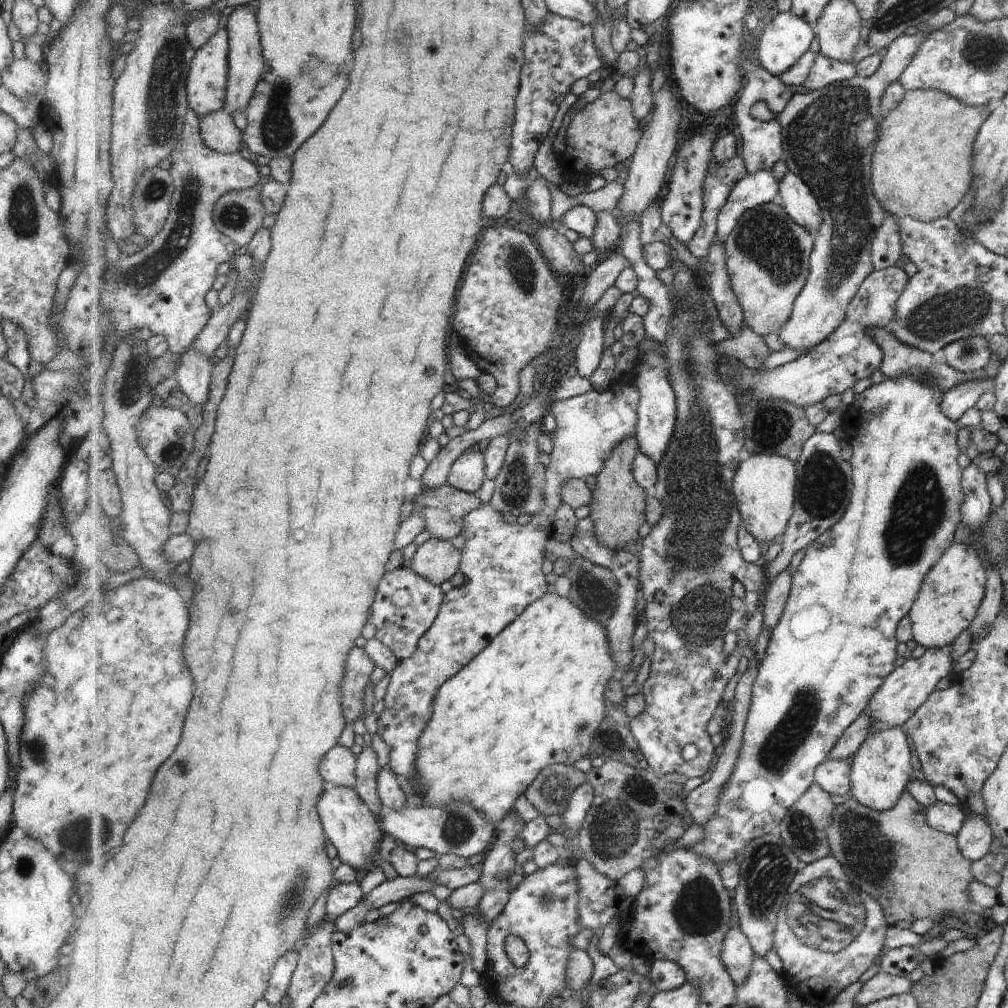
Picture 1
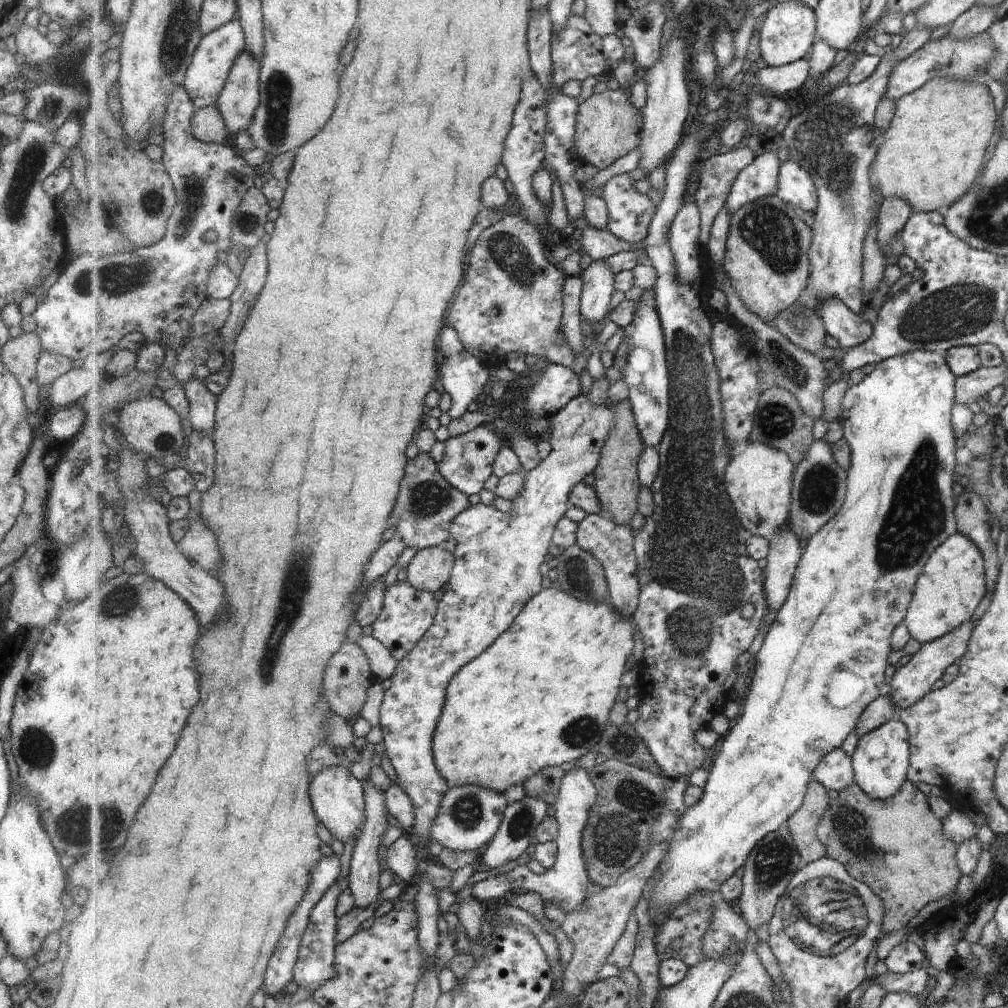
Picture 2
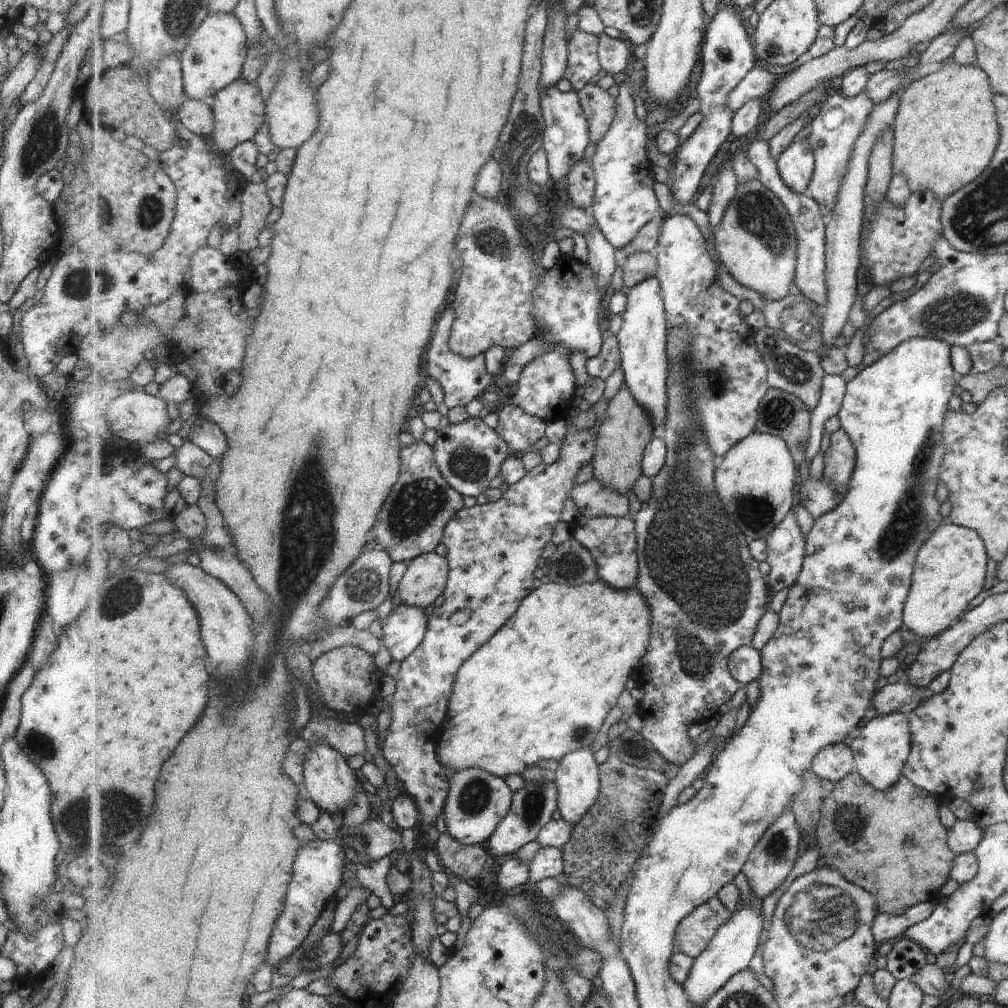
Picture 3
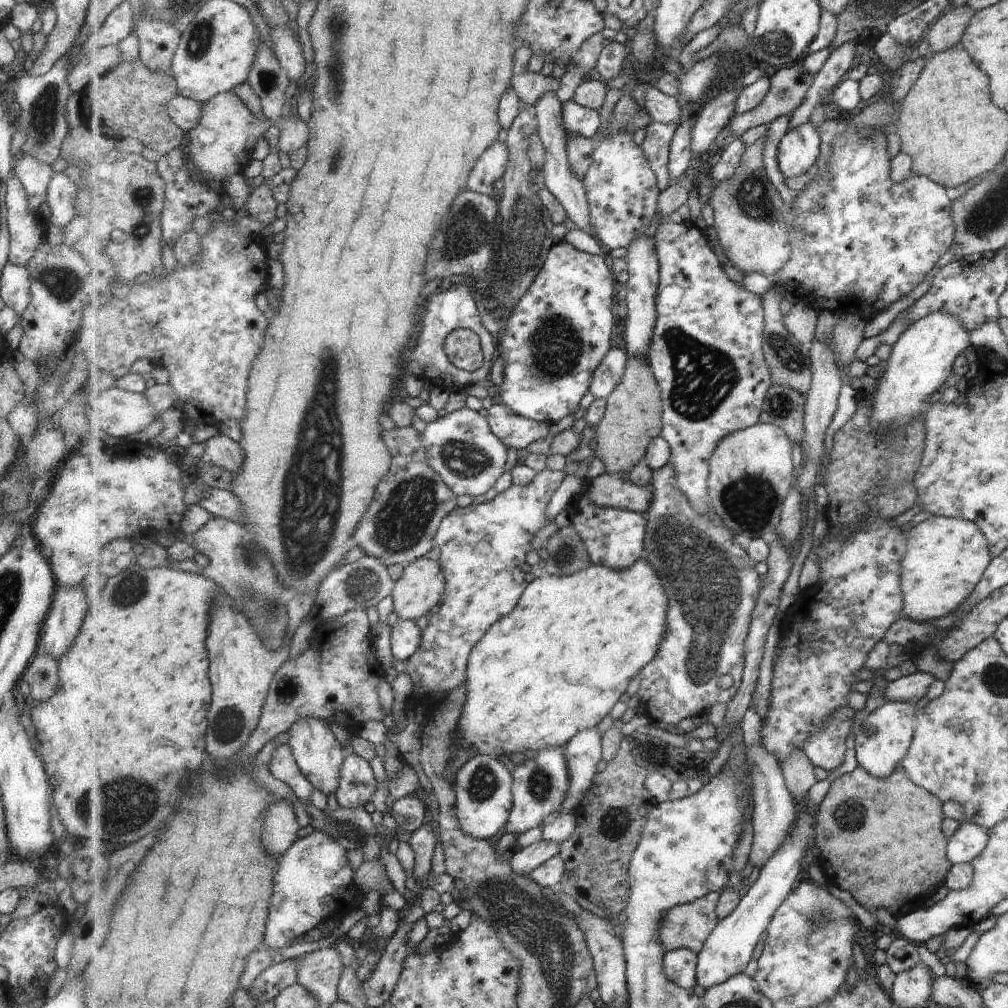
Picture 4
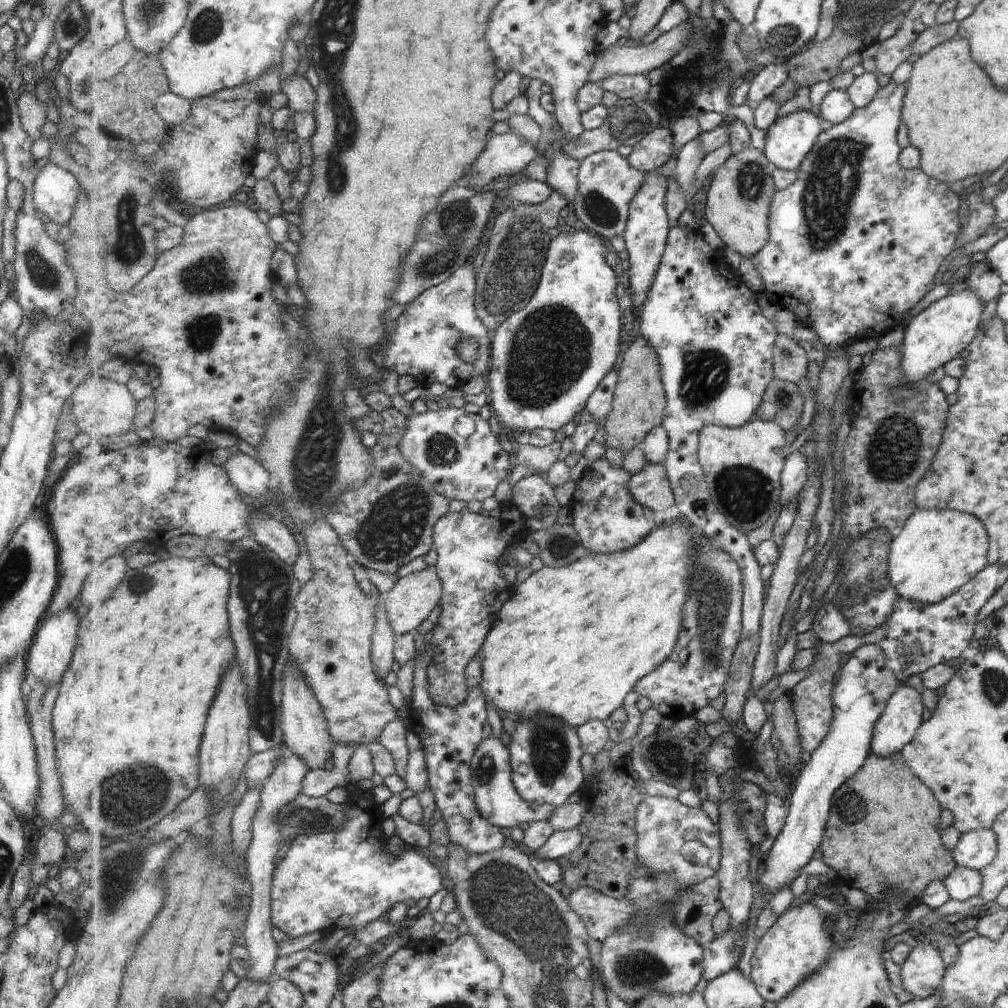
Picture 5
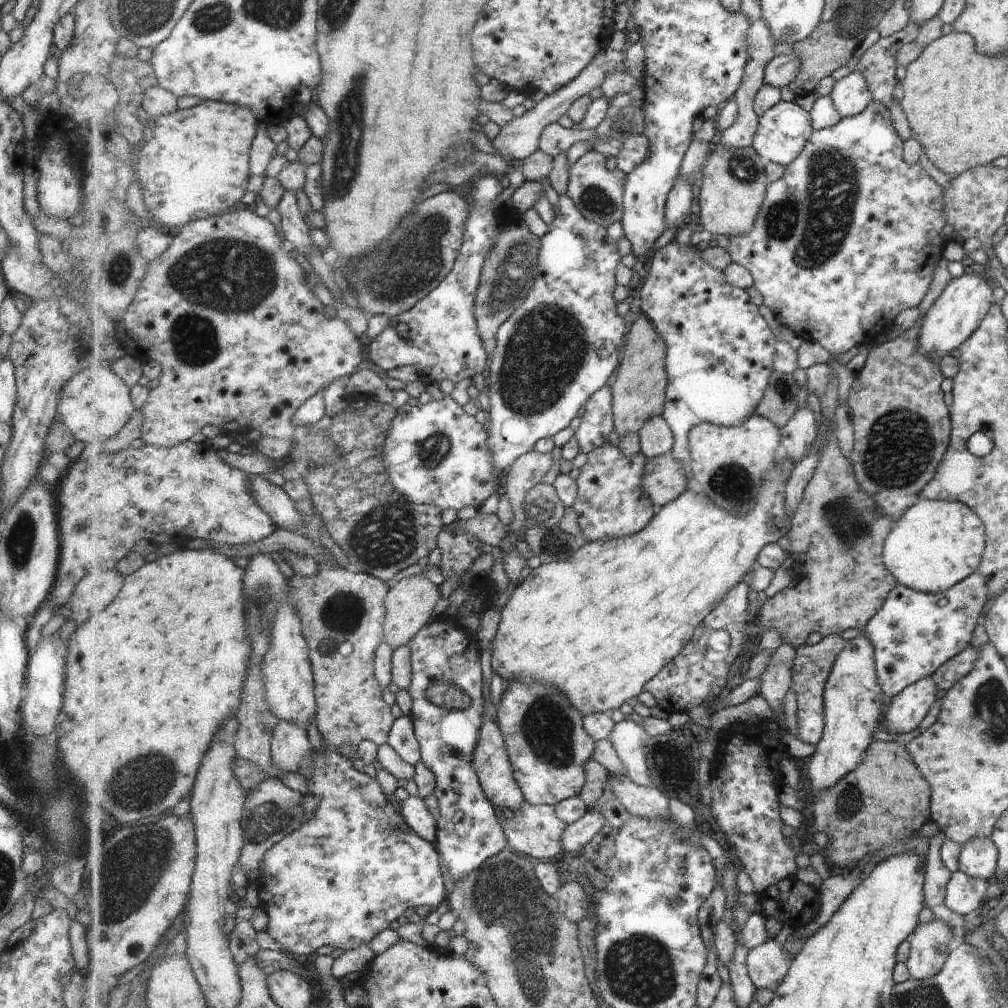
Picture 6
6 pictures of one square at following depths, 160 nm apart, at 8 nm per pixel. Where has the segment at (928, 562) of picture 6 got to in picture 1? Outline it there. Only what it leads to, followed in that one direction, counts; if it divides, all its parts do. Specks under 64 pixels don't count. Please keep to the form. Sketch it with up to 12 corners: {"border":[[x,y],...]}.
{"border":[[951,544],[921,583],[912,639],[940,649],[967,630],[985,566]]}

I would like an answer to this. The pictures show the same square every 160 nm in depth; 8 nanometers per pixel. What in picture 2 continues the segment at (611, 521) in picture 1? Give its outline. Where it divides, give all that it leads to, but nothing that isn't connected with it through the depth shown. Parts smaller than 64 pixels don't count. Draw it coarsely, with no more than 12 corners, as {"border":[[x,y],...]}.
{"border":[[632,401],[613,407],[595,488],[601,515],[639,512],[645,442]]}

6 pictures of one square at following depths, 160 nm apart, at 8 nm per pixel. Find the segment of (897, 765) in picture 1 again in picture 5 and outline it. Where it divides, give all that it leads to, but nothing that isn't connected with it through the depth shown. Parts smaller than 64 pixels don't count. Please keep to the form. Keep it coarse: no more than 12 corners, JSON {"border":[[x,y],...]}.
{"border":[[900,685],[877,722],[872,752],[900,752],[926,711]]}

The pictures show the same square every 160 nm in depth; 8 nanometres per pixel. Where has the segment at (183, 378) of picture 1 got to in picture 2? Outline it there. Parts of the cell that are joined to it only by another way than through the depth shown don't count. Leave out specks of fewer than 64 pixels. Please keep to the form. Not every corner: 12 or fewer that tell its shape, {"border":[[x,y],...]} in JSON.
{"border":[[203,380],[183,389],[189,400],[188,429],[215,434],[217,396]]}

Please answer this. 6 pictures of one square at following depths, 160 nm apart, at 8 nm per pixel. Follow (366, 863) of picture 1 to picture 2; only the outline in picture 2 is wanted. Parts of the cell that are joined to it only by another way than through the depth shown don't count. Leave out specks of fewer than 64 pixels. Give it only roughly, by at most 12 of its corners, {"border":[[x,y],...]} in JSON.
{"border":[[345,766],[311,777],[313,812],[344,844],[361,837],[365,790]]}

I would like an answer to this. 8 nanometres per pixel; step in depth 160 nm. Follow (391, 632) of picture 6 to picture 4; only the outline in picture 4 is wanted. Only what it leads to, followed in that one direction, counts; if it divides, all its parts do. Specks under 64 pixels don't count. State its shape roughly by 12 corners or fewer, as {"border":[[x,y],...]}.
{"border":[[421,558],[391,595],[397,620],[427,617],[444,599],[444,570]]}

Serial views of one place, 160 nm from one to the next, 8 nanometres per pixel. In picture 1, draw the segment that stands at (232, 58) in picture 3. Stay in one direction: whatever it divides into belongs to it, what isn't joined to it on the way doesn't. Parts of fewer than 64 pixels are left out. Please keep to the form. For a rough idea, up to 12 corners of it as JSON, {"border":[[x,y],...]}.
{"border":[[223,25],[188,76],[200,117],[227,109],[230,42]]}

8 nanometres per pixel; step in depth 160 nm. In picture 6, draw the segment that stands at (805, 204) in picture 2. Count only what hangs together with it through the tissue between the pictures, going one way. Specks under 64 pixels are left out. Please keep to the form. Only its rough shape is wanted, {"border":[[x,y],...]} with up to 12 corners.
{"border":[[782,101],[759,117],[753,147],[787,167],[814,131],[810,112]]}

